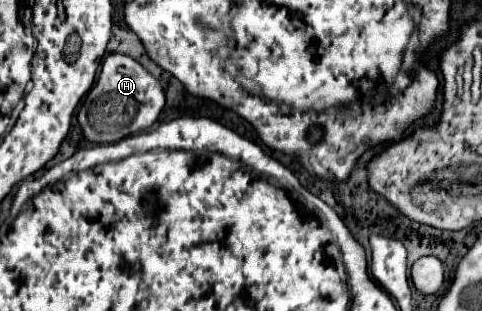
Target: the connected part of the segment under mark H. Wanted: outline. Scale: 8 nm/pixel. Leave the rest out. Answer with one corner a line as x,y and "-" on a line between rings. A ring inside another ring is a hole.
115,53
105,57
97,83
85,95
85,101
77,111
77,121
87,141
113,143
125,139
127,135
149,129
157,121
163,105
165,95
159,79
147,73
135,59

